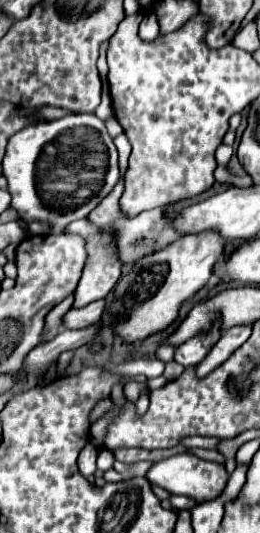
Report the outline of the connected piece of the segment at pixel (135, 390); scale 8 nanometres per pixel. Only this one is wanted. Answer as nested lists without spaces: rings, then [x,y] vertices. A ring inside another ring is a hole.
[[[147,381],[142,383],[130,382],[123,387],[124,396],[131,402],[136,402],[143,391],[150,392]]]

